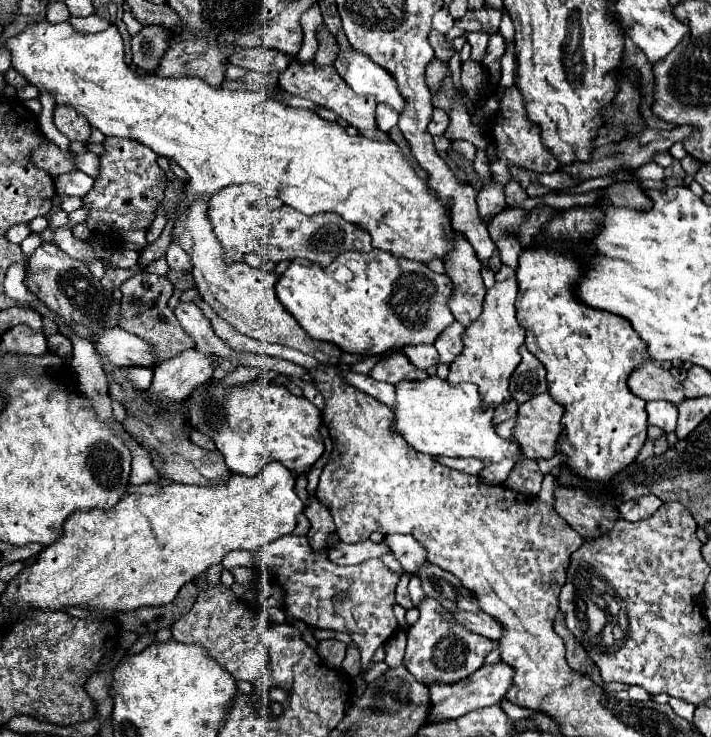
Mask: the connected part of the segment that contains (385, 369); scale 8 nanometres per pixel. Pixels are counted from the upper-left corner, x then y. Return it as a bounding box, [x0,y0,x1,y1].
[369,351,429,385]

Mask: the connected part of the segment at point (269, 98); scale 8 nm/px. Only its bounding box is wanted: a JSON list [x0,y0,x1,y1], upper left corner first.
[3,21,449,263]

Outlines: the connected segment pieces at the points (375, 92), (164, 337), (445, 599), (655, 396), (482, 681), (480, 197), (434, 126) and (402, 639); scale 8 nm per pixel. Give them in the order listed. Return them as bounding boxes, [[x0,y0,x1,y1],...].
[[335,49,407,113],[119,273,195,363],[417,563,479,613],[629,361,685,405],[429,661,513,721],[477,181,505,221],[427,107,451,137],[385,631,407,667]]

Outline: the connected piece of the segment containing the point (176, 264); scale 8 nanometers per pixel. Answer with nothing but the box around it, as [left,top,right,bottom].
[165,235,191,271]

